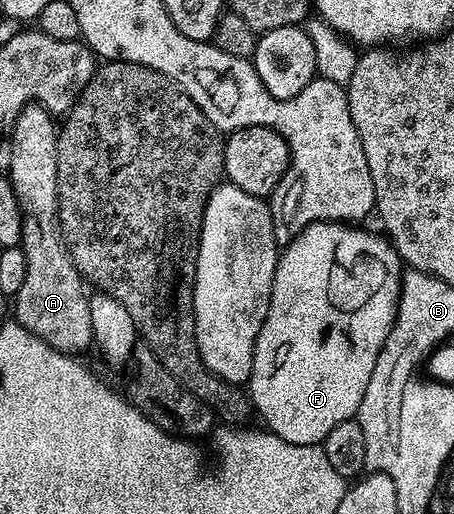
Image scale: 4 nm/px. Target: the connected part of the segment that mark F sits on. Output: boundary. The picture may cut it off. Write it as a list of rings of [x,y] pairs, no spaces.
[[[319,222],[305,227],[279,253],[279,262],[275,264],[275,274],[273,275],[269,311],[265,315],[265,323],[261,323],[261,331],[257,335],[253,347],[249,400],[257,417],[264,421],[262,424],[285,443],[319,445],[325,439],[325,435],[329,435],[329,431],[333,431],[333,427],[337,427],[337,423],[350,421],[359,412],[361,399],[365,395],[365,387],[369,387],[369,375],[373,375],[373,367],[377,367],[377,359],[389,339],[389,331],[395,326],[395,316],[399,310],[399,287],[401,284],[399,255],[391,246],[390,241],[384,239],[378,232],[376,233],[366,233],[363,227],[352,227],[347,223]]]

